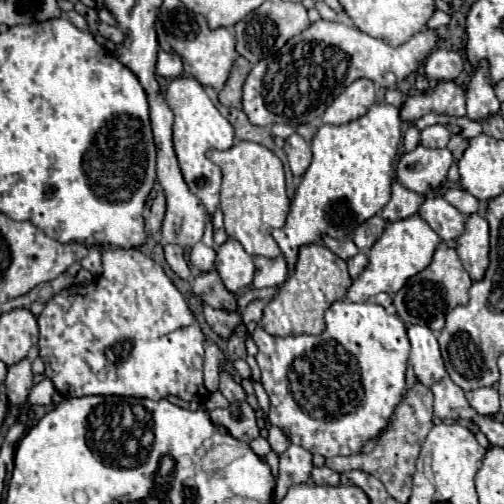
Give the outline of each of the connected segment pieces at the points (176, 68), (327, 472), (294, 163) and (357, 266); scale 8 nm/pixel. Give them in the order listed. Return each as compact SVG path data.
M158 52L158 62L156 62L156 72L164 78L178 78L182 74L182 58L174 52Z
M314 466L310 476L312 476L312 482L318 486L338 486L338 482L340 482L340 474L326 466L320 466L320 468Z
M292 134L288 140L286 140L286 146L284 146L284 152L288 156L288 164L290 164L290 170L294 176L302 176L310 162L312 162L312 150L310 150L310 144L300 136L300 134Z
M358 252L356 256L352 256L348 260L348 272L350 272L350 276L356 278L366 268L366 264L368 264L368 256L364 252Z

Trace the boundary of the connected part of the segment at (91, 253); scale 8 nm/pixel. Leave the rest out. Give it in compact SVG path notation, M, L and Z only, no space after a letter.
M90 248L88 250L88 256L80 262L86 270L90 270L94 276L100 276L102 274L102 254L96 250L96 248Z

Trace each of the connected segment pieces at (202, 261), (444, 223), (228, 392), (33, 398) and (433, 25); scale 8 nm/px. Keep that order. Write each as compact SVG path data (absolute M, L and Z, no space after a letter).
M198 242L194 248L192 248L192 254L190 254L190 264L194 268L198 268L200 272L206 272L214 266L214 258L216 258L216 252L212 248L208 248L206 244Z
M438 196L426 198L418 214L430 224L434 232L438 232L438 236L444 242L456 240L464 232L466 216L458 212L452 204L448 204L444 198L438 198Z
M220 370L220 392L230 400L230 402L240 402L246 398L246 392L242 390L242 386L226 372Z
M44 378L42 382L38 382L38 384L30 390L28 402L32 402L32 404L50 404L54 394L56 394L56 388L54 388L52 380L50 380L50 378Z
M436 10L434 16L428 20L428 28L434 30L434 32L438 32L440 28L448 26L448 22L450 22L450 16L446 12L442 12L442 10Z

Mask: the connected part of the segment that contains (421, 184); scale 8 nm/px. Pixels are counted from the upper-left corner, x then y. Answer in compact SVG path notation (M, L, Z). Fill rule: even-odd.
M418 144L412 152L404 152L396 160L396 180L418 194L434 192L448 174L452 154L448 148L428 148Z

